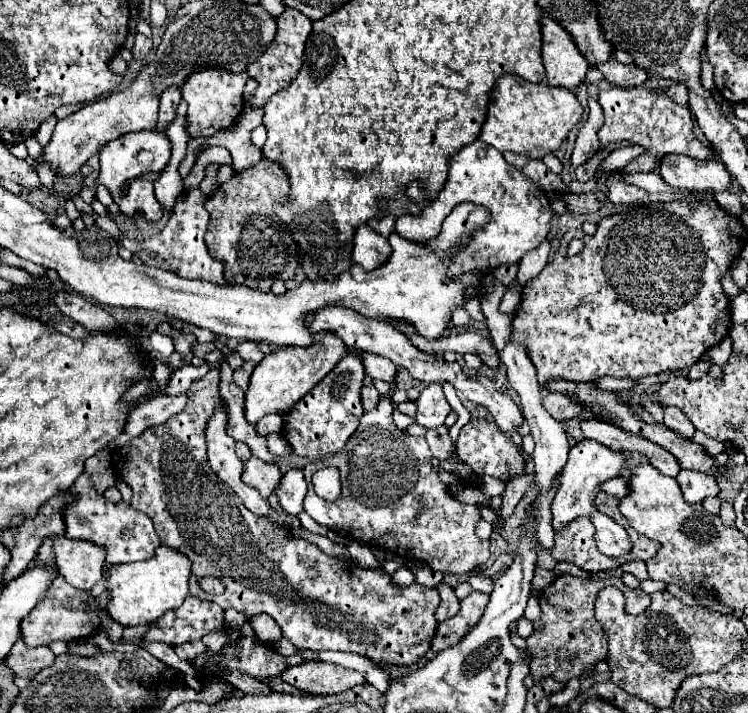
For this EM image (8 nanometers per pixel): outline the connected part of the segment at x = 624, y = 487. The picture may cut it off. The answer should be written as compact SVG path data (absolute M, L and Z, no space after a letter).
M618 476L618 478L608 480L606 484L602 484L602 490L604 490L604 492L608 492L608 494L618 496L618 498L622 500L622 498L626 496L626 492L628 492L628 486L630 486L630 480L628 480L628 478L624 478L624 476Z

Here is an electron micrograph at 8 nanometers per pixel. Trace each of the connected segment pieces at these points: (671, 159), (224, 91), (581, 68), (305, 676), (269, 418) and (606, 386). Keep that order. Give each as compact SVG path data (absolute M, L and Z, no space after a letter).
M668 154L660 160L660 176L666 184L690 192L718 194L732 190L732 176L720 160L696 160Z
M202 68L186 76L182 84L182 100L188 104L188 136L212 136L220 130L230 128L230 124L242 112L242 90L248 80L248 72L230 72L224 68Z
M548 16L542 24L542 62L546 68L546 80L550 86L576 88L584 82L590 64L574 46L572 36Z
M302 662L298 666L290 666L280 678L312 694L338 694L358 684L366 684L366 676L362 672L328 662Z
M266 414L266 416L256 424L258 434L266 436L266 434L270 434L270 432L280 432L280 430L282 430L282 422L284 422L284 418L282 418L280 414Z
M598 378L592 382L596 388L600 390L612 390L612 392L622 392L628 390L630 386L634 386L634 380L628 378Z

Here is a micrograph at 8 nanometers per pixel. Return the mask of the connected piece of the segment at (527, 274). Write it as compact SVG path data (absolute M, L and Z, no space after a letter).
M544 240L538 248L530 250L522 260L520 260L520 270L518 270L518 276L516 276L516 282L510 286L510 290L514 292L520 292L524 288L524 284L528 280L532 280L548 262L548 254L550 254L550 244L548 240Z

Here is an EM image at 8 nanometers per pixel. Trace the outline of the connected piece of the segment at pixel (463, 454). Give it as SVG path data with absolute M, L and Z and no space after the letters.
M474 416L460 430L460 436L458 436L458 442L456 442L456 452L478 476L498 476L498 478L510 476L510 478L516 478L516 476L524 474L526 462L520 456L518 446L506 434L502 434L500 428L490 418Z

